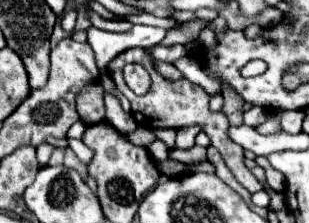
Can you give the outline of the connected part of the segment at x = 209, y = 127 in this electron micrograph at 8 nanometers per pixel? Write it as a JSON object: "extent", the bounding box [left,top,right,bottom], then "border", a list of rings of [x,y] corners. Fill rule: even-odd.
{"extent":[108,49,262,193],"border":[[[128,49],[124,51],[120,57],[114,57],[112,59],[112,65],[108,65],[108,71],[114,79],[114,83],[118,85],[118,91],[122,91],[122,95],[126,95],[132,103],[132,117],[136,119],[138,125],[142,127],[150,127],[150,129],[158,128],[172,128],[179,129],[182,127],[192,127],[192,125],[198,125],[202,127],[202,131],[210,137],[210,145],[216,147],[226,163],[226,167],[232,171],[232,175],[236,177],[236,181],[240,185],[244,185],[250,193],[256,193],[262,189],[262,185],[256,181],[256,177],[246,169],[244,165],[244,149],[240,145],[236,145],[230,137],[228,137],[228,117],[222,113],[222,111],[210,111],[208,109],[208,95],[202,87],[190,83],[188,79],[178,79],[178,81],[168,81],[164,79],[156,69],[154,69],[154,57],[150,53],[150,49]],[[128,63],[140,63],[146,67],[146,71],[150,73],[152,77],[152,89],[150,93],[146,93],[146,97],[138,97],[124,81],[124,75],[122,75],[122,69],[124,65]]]}

